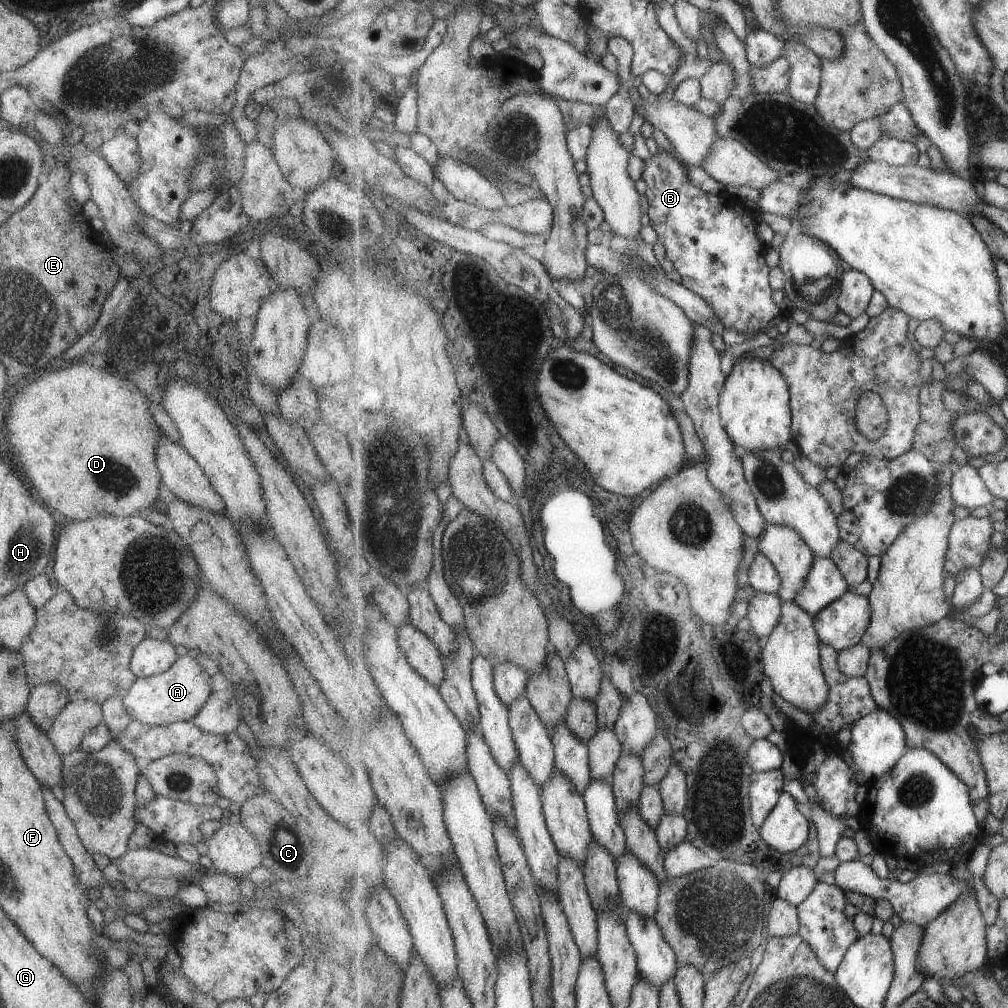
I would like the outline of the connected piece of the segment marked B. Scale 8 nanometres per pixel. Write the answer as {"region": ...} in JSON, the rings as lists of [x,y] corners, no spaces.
{"region":[[[657,152],[647,164],[641,176],[646,182],[646,196],[649,200],[649,224],[656,231],[657,241],[666,251],[666,258],[678,271],[681,282],[695,294],[705,298],[721,316],[725,328],[737,332],[764,332],[778,321],[781,306],[773,302],[773,287],[767,266],[768,246],[758,237],[757,219],[745,205],[745,200],[726,190],[717,194],[703,192],[689,178],[688,169],[669,152]]]}

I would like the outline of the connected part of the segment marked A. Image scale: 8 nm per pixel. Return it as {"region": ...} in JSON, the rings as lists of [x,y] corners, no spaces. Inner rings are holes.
{"region":[[[187,654],[179,655],[165,672],[135,678],[121,702],[130,720],[136,720],[146,726],[163,726],[177,721],[189,721],[207,700],[210,682],[211,676],[203,670],[196,658]]]}

